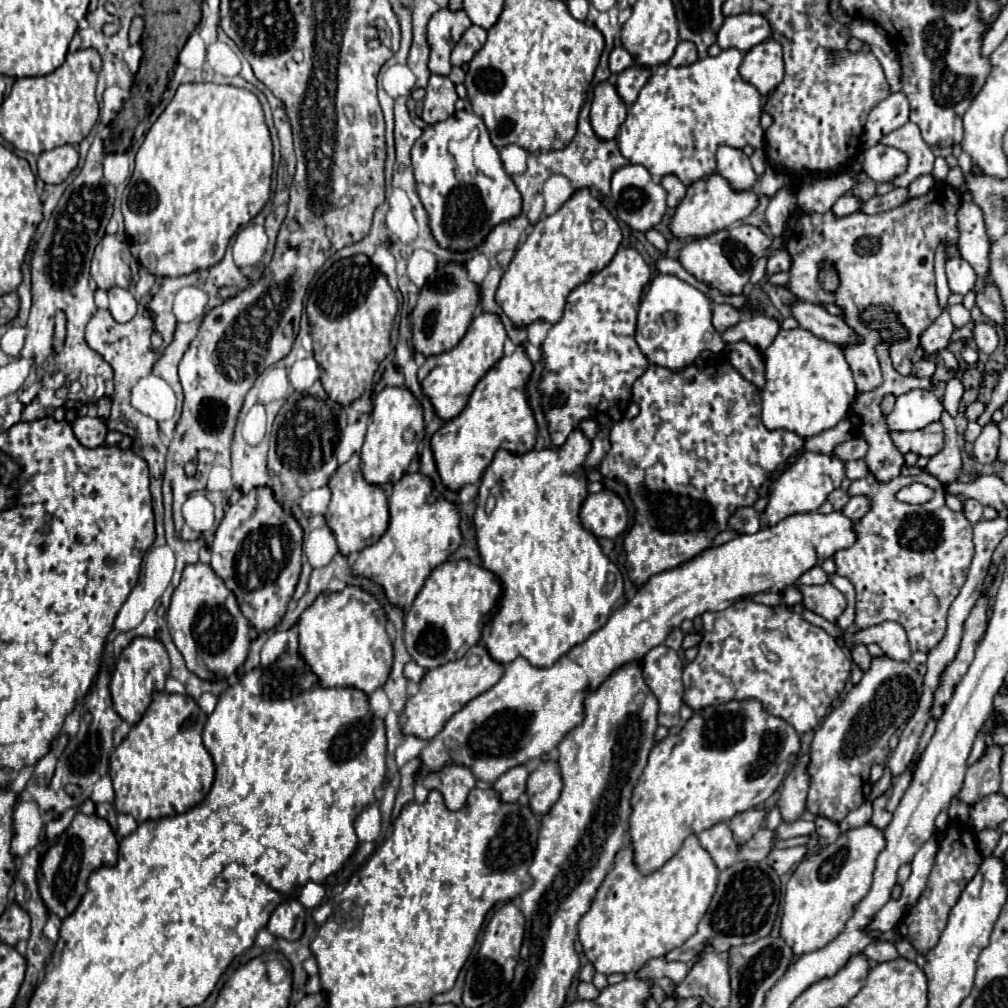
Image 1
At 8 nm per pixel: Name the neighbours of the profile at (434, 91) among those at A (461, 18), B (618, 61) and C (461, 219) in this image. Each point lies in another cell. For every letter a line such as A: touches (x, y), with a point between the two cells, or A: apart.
A: touches (439, 74)
B: apart
C: touches (442, 120)

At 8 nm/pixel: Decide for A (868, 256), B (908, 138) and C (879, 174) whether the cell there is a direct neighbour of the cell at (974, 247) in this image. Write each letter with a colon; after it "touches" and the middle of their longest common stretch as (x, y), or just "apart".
A: touches (956, 228)
B: apart
C: apart

